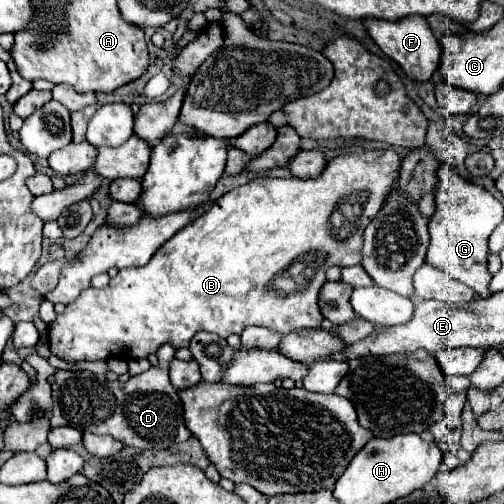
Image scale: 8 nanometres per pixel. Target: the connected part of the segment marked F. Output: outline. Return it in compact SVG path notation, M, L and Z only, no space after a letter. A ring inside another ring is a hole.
M409 17L401 19L401 23L381 23L377 19L367 19L365 27L373 41L381 47L381 51L391 57L399 67L411 77L413 81L429 81L433 73L441 65L441 45L435 39L433 31L429 29L427 21L423 17Z

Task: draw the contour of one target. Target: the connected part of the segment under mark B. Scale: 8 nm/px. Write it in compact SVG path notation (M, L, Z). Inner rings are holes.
M387 149L387 151L363 151L363 153L351 153L351 155L339 155L333 161L327 163L325 171L317 177L317 179L273 179L273 177L257 177L253 181L249 181L247 185L235 187L229 193L225 193L223 197L219 197L209 211L205 211L203 215L197 217L197 221L185 225L181 231L177 231L177 235L173 235L173 239L165 241L153 255L153 259L137 269L121 269L111 283L107 285L107 289L85 289L71 305L67 305L63 315L57 315L57 319L49 325L49 347L51 353L65 359L65 361L105 361L109 357L115 359L147 359L151 353L157 353L157 349L165 343L169 343L175 349L181 347L189 347L191 337L197 331L209 331L209 333L217 333L219 337L229 337L233 333L241 333L245 327L249 325L259 325L259 327L267 327L271 331L277 333L289 333L295 329L317 329L323 323L323 315L319 311L319 291L325 283L325 271L333 265L337 267L349 267L349 265L357 265L361 261L361 245L363 245L363 231L365 227L371 223L371 219L377 215L377 211L383 205L385 195L389 193L393 181L399 177L399 165L401 159L395 151ZM293 265L301 265L305 271L297 273L293 271Z

